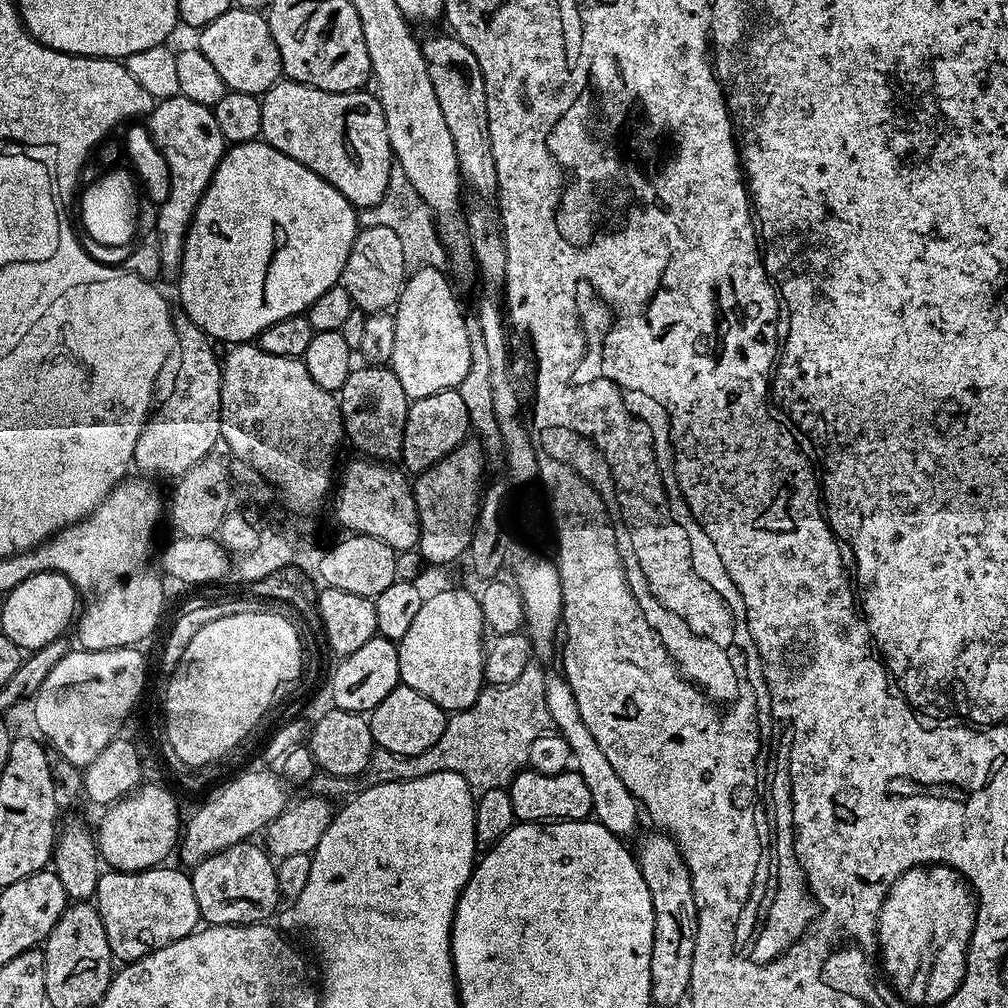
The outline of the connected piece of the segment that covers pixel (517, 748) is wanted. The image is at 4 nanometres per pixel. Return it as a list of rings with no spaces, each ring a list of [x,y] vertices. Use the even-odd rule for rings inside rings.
[[[528,663],[516,682],[481,688],[478,698],[469,708],[449,715],[446,730],[442,730],[442,738],[438,738],[430,750],[403,756],[373,747],[370,762],[366,762],[366,770],[357,776],[342,777],[317,771],[310,781],[311,791],[317,796],[351,798],[367,790],[371,784],[406,782],[439,772],[453,772],[466,778],[476,794],[495,788],[508,788],[513,778],[525,771],[534,740],[553,727],[544,693],[546,674],[536,664]]]

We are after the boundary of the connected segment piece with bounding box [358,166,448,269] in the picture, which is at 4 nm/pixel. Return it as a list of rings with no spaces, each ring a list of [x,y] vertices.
[[[393,166],[390,170],[390,182],[386,186],[386,194],[382,194],[382,198],[373,208],[365,208],[359,213],[358,224],[360,228],[386,226],[389,230],[394,230],[394,234],[398,234],[402,242],[405,265],[443,269],[448,264],[448,251],[440,241],[432,211],[428,209],[426,202],[422,202],[418,190],[414,190],[410,178],[406,178],[406,174],[399,166]]]

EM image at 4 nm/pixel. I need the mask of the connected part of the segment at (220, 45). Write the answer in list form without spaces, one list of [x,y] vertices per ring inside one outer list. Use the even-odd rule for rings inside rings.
[[[233,6],[226,10],[226,14],[218,14],[214,22],[199,29],[198,36],[200,52],[206,54],[206,58],[210,58],[210,63],[214,65],[214,70],[222,74],[225,89],[260,96],[281,79],[278,46],[274,46],[268,17],[263,11]]]

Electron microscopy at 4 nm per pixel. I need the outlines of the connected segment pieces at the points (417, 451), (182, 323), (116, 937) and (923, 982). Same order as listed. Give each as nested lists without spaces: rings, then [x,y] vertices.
[[[457,389],[438,390],[427,398],[418,398],[408,406],[405,424],[405,440],[402,442],[402,464],[409,473],[419,474],[434,466],[446,454],[450,454],[470,436],[470,425],[462,394]]]
[[[182,310],[171,313],[176,331],[180,365],[176,368],[176,382],[164,405],[157,407],[144,423],[142,434],[134,446],[132,462],[144,478],[172,476],[179,478],[202,458],[213,455],[220,438],[220,403],[222,402],[222,360],[212,347],[214,341],[205,334]]]
[[[159,866],[141,872],[119,872],[108,870],[101,873],[97,882],[94,903],[99,910],[106,927],[107,941],[110,945],[112,957],[121,963],[132,963],[140,960],[146,954],[169,945],[170,942],[189,936],[201,923],[197,899],[194,898],[194,888],[191,875],[180,869]]]
[[[926,864],[918,868],[906,870],[906,874],[902,874],[892,884],[891,890],[886,894],[886,898],[880,907],[880,917],[876,920],[876,943],[878,945],[878,964],[884,967],[884,972],[888,975],[888,980],[892,983],[892,988],[897,997],[908,1001],[909,1005],[916,1004],[932,1004],[939,1006],[942,1002],[946,1002],[954,994],[954,990],[958,988],[964,977],[966,970],[966,961],[968,961],[968,943],[972,937],[972,931],[976,925],[976,901],[974,893],[967,880],[960,873],[952,868],[948,868],[945,864]]]

